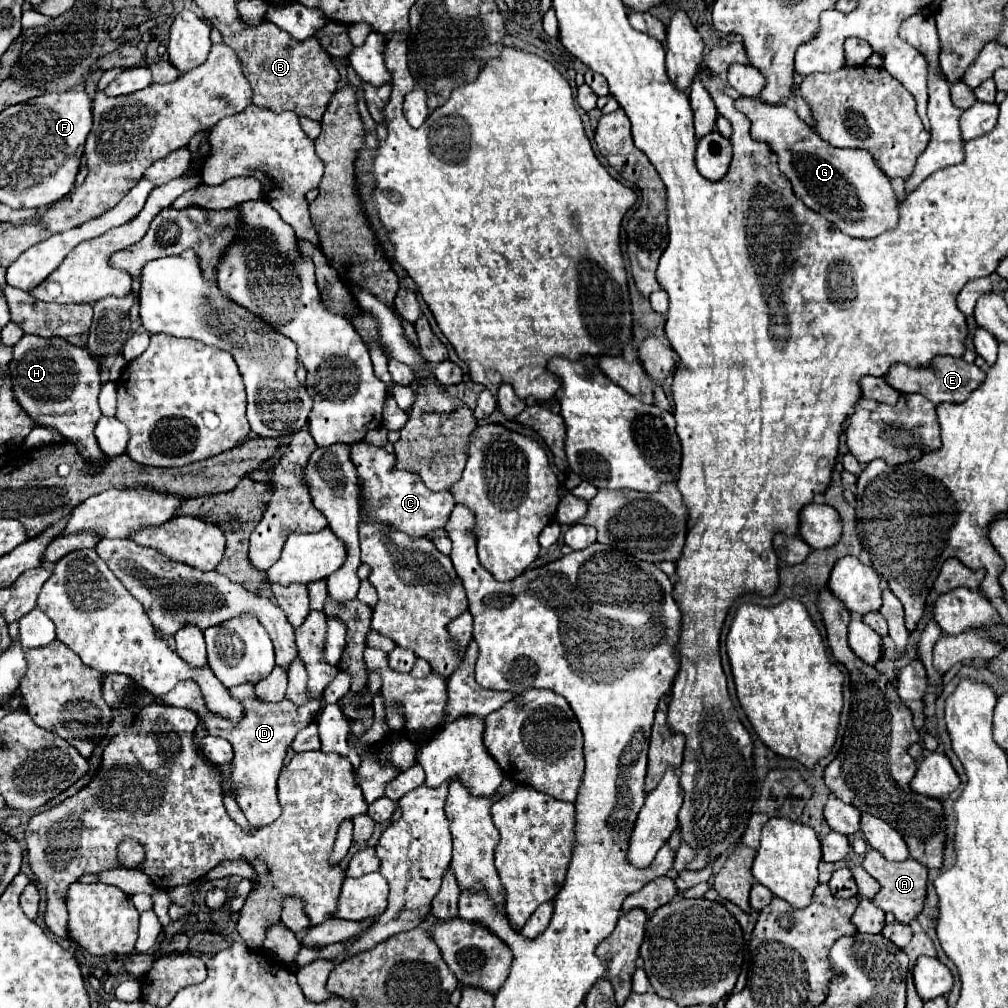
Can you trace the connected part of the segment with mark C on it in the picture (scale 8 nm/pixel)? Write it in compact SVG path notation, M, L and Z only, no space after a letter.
M355 443L351 447L351 461L357 467L359 479L361 479L361 489L365 491L367 501L371 503L375 517L379 521L391 523L397 529L403 529L411 537L423 537L433 533L435 529L445 527L455 501L451 493L447 491L429 491L419 475L403 471L397 467L395 455L389 455L385 449L369 445L369 443Z

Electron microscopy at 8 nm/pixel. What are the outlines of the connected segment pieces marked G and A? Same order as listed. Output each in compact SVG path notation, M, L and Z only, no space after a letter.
M741 97L735 109L751 121L751 137L765 141L779 155L779 169L787 175L795 195L845 235L855 239L875 239L895 229L899 223L897 197L891 181L879 171L869 153L861 149L835 149L803 123L791 105L769 105Z
M875 849L867 851L861 865L873 879L877 879L881 883L881 891L873 899L873 903L877 907L881 907L883 911L891 911L895 915L895 919L901 923L911 923L921 913L923 901L925 901L925 883L927 883L927 867L925 865L917 863L915 859L907 859L903 863L885 861L885 857L879 855Z

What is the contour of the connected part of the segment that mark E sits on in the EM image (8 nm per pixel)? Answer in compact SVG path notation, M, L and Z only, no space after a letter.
M937 357L935 363L931 365L931 369L911 369L907 365L893 365L891 371L885 375L887 383L891 387L895 387L901 393L919 393L923 397L927 397L929 401L933 401L935 405L941 403L963 403L981 383L983 383L985 373L975 367L965 363L963 359L951 359L951 357Z

